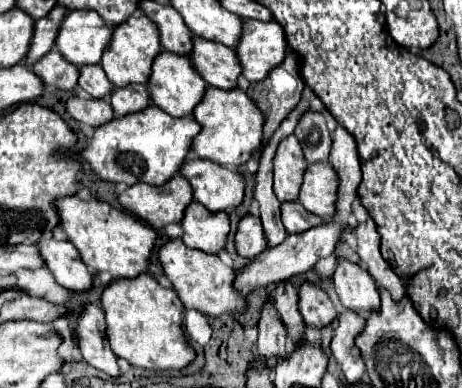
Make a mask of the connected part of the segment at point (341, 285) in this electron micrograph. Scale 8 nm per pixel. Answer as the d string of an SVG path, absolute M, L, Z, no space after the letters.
M346 258L336 260L338 266L332 274L332 284L344 308L358 314L368 314L380 306L380 296L374 278L360 266Z

